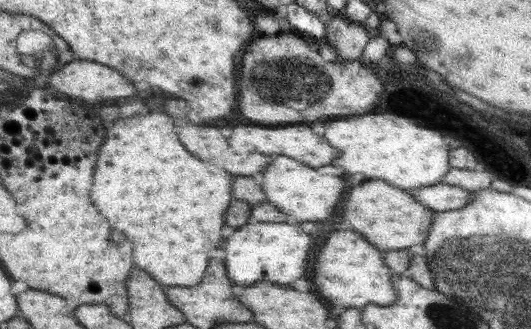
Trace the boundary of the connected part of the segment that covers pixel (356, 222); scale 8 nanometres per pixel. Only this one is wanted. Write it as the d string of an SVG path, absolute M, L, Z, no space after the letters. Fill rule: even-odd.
M365 180L363 184L350 188L341 206L341 218L349 222L345 228L362 234L367 242L383 252L409 249L415 244L423 244L435 214L435 211L417 203L409 190L391 186L383 180Z

